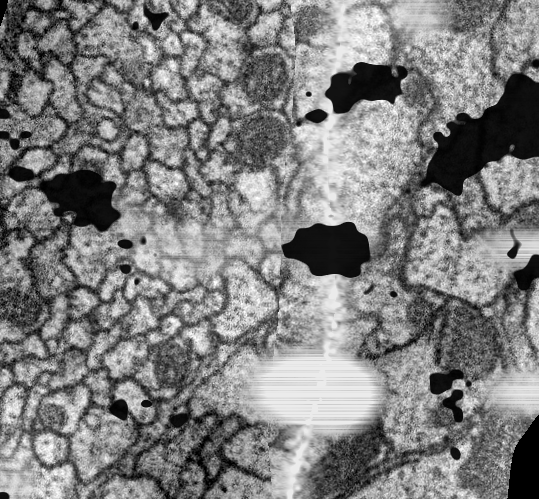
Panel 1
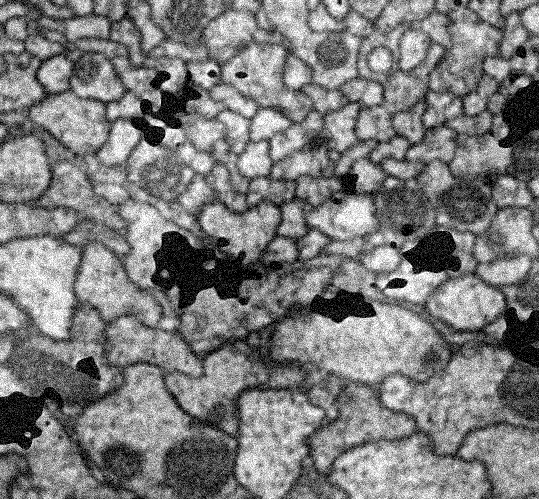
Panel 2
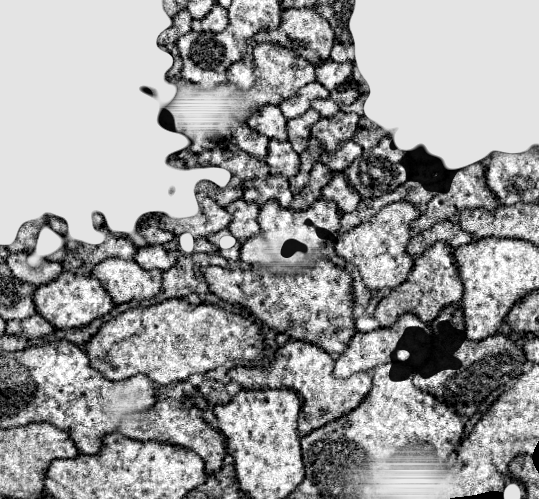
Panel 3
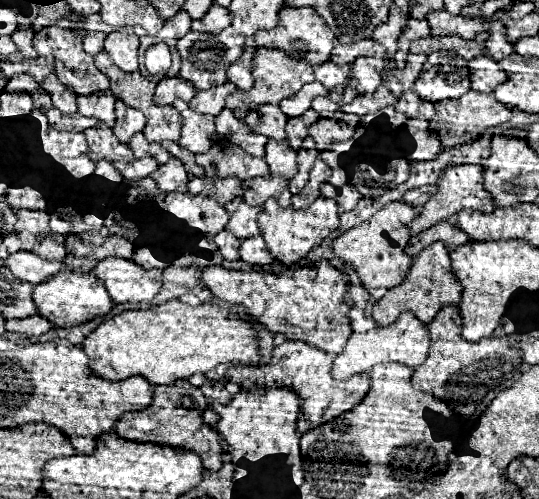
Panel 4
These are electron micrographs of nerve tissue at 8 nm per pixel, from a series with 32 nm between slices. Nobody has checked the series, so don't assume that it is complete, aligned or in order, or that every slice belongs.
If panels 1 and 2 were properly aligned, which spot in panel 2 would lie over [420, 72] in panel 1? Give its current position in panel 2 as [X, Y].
[449, 363]

